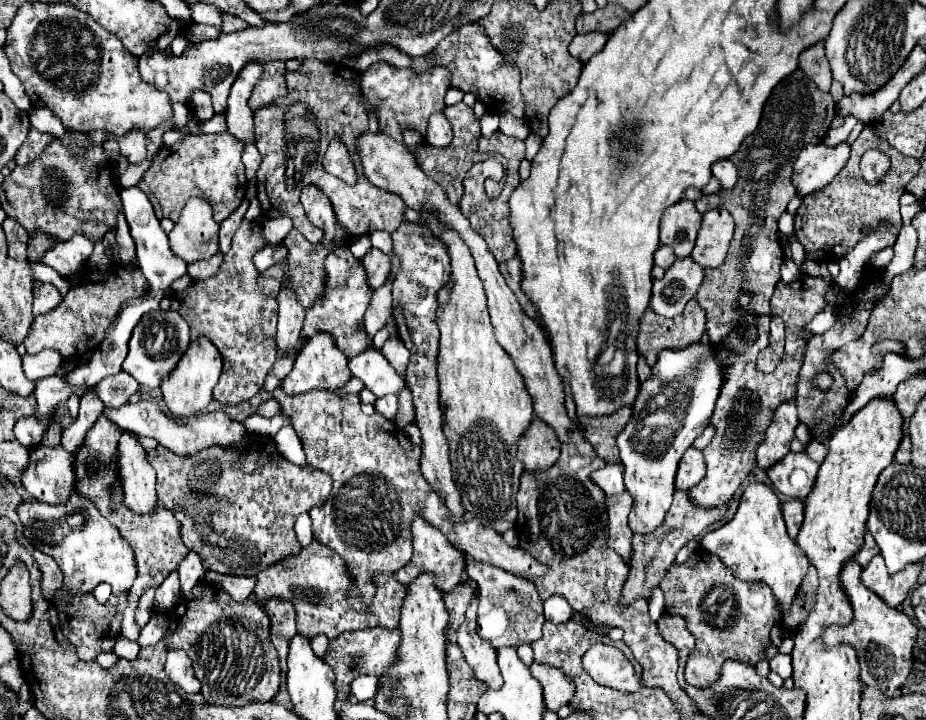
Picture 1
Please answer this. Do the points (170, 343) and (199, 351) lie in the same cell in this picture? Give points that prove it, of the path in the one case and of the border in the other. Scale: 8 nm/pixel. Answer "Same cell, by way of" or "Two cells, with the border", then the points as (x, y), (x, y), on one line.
Two cells, with the border (159, 392), (162, 381), (171, 372), (175, 371), (177, 364), (182, 360), (183, 354), (189, 349), (192, 339)

